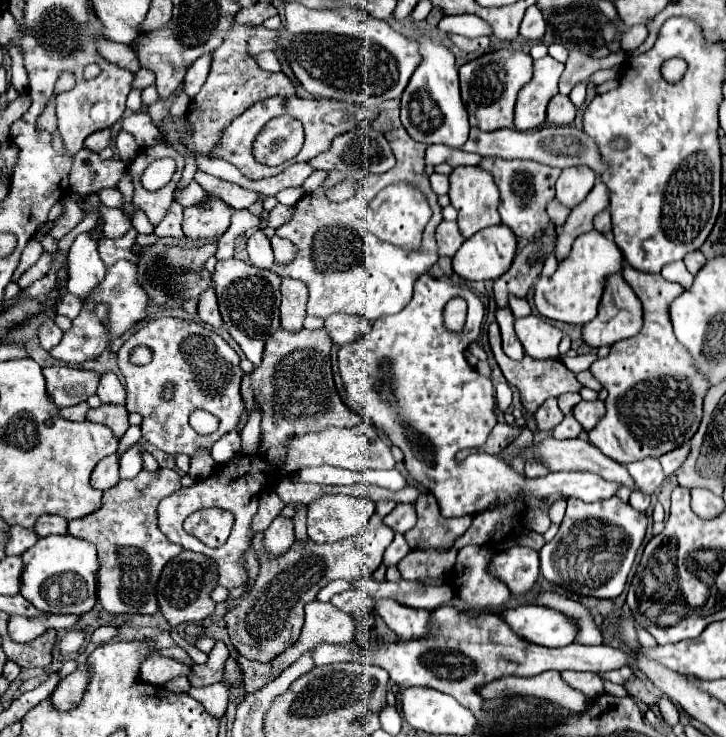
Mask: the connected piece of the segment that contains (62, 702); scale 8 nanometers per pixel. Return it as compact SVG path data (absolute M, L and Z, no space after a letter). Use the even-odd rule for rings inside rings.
M82 663L78 665L78 671L74 675L68 675L60 681L58 689L50 697L52 707L56 707L58 711L70 711L78 707L78 703L82 701L86 683L88 683L88 669L86 669L86 663Z

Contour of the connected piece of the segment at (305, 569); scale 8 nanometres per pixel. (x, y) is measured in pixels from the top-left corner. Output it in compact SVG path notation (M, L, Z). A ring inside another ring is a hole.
M374 513L374 521L368 523L368 529L370 531L358 537L342 539L336 543L318 545L308 539L306 545L300 545L296 541L290 551L278 559L262 551L264 535L258 533L254 537L254 549L260 555L260 573L256 577L254 589L240 599L226 601L228 611L224 619L228 623L228 633L236 651L246 659L270 663L274 657L278 657L298 641L304 625L304 605L314 601L316 593L324 585L334 579L352 581L372 575L382 563L382 555L392 543L394 531L384 527L384 521L378 513Z

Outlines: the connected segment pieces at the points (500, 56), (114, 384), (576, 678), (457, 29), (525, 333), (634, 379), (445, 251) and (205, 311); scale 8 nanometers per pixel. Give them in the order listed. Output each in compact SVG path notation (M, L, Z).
M500 49L484 53L482 57L460 67L460 91L466 105L470 125L482 131L496 131L512 127L514 103L518 91L532 79L532 57L522 49Z
M106 371L100 375L96 395L100 397L102 403L122 403L122 405L126 403L126 391L112 371Z
M562 671L562 677L566 683L590 699L596 699L596 695L604 693L604 681L596 673L578 673L578 671Z
M468 13L448 15L438 23L438 27L446 33L464 35L464 37L470 37L470 39L480 37L480 35L492 35L492 27L484 19L480 19L476 15L468 15Z
M526 315L516 319L516 335L524 351L534 359L558 359L558 343L562 331L540 317Z
M630 265L622 269L622 277L644 307L644 327L638 335L612 345L608 357L592 363L590 373L608 391L608 397L604 419L588 435L590 443L604 455L626 465L644 457L662 457L690 441L702 421L702 403L710 381L694 367L686 347L676 341L668 319L668 305L684 287L666 281L662 275L634 271Z
M442 221L438 225L438 229L436 229L436 243L440 247L440 255L452 257L464 241L466 239L462 237L456 221L452 221L452 223L450 221Z
M206 289L202 295L200 295L200 303L198 303L198 317L202 323L218 329L222 327L222 317L220 317L220 311L218 311L218 303L216 303L216 295L214 295L214 289Z

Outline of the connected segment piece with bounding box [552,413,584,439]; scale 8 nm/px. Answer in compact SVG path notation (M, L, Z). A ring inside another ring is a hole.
M568 413L568 415L564 417L564 421L562 421L558 427L554 427L552 435L554 435L556 439L574 439L574 437L578 437L582 431L584 431L584 429L580 427L580 423Z

